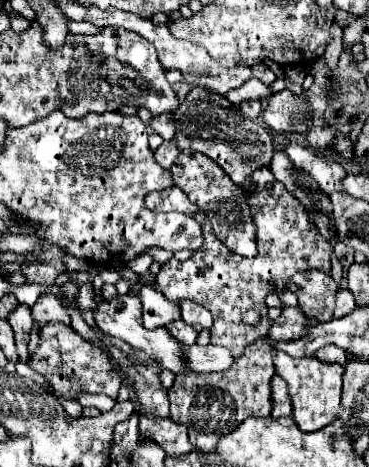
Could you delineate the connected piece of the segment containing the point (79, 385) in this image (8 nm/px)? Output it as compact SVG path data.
M51 321L41 329L41 343L31 353L27 365L43 375L57 399L79 399L81 393L103 393L117 399L123 375L113 367L111 357L103 347L97 347L83 339L69 325Z

